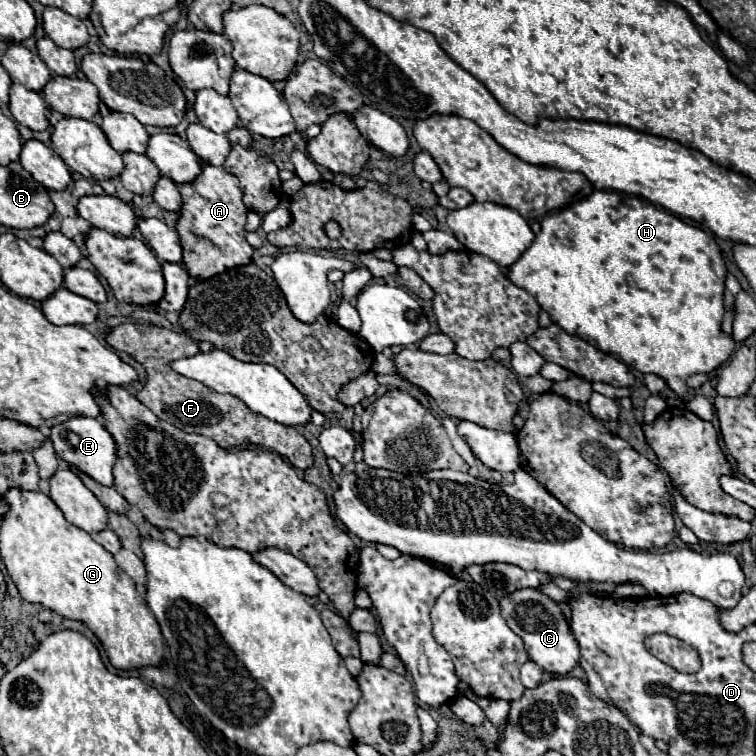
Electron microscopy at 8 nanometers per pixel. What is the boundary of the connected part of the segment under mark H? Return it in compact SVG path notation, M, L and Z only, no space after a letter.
M595 190L589 198L581 200L579 204L573 204L571 208L553 212L549 216L543 218L541 222L541 232L537 234L535 242L525 250L525 254L513 264L509 266L507 278L527 290L531 296L535 296L537 304L549 314L551 322L559 324L565 332L579 336L583 340L587 340L589 344L595 344L599 350L607 352L607 354L617 354L625 364L633 366L635 370L647 374L657 374L659 378L665 380L665 384L679 396L683 398L689 390L685 380L693 374L709 374L715 368L719 368L723 362L729 360L729 356L735 350L735 340L731 338L731 334L725 334L721 330L721 320L723 320L723 290L725 290L725 262L721 256L721 250L715 242L715 238L711 234L707 234L705 230L691 226L687 222L683 222L681 218L677 218L671 212L665 212L663 208L653 206L651 202L639 198L639 196L629 196L629 194L621 194L621 192L603 192L603 190Z

